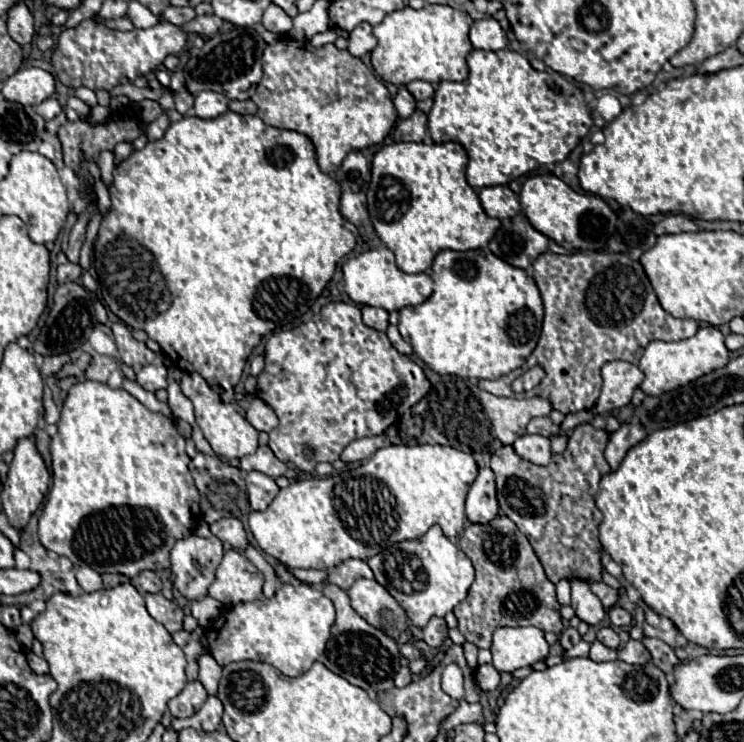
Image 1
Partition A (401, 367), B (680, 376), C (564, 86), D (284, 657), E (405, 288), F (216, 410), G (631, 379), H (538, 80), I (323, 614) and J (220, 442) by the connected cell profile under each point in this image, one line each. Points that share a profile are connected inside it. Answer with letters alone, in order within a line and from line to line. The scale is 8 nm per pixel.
A
B
C H
D I
E
F J
G

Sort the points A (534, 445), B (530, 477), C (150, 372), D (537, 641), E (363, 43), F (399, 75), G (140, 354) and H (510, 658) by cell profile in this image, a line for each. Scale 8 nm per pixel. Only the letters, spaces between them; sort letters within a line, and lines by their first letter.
A
B
C
D H
E
F
G

